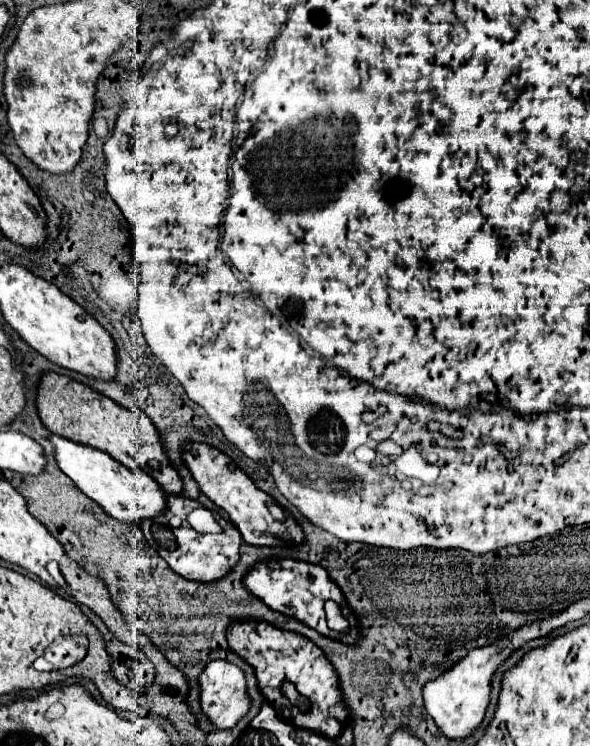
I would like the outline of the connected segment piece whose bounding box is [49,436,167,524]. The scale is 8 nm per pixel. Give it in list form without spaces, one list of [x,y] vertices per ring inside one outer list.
[[[51,436],[49,440],[55,446],[59,468],[75,482],[75,486],[85,496],[95,500],[111,518],[127,524],[139,524],[167,510],[167,494],[147,472],[129,470],[127,466],[121,466],[119,462],[115,462],[109,454],[91,446],[71,442],[61,436]]]

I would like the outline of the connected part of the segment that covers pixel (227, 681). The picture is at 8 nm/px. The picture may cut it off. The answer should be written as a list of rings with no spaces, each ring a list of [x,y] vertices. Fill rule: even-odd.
[[[213,660],[205,666],[203,674],[199,676],[201,682],[201,708],[207,718],[221,730],[233,728],[251,708],[251,698],[247,694],[247,680],[239,666],[227,660]]]

